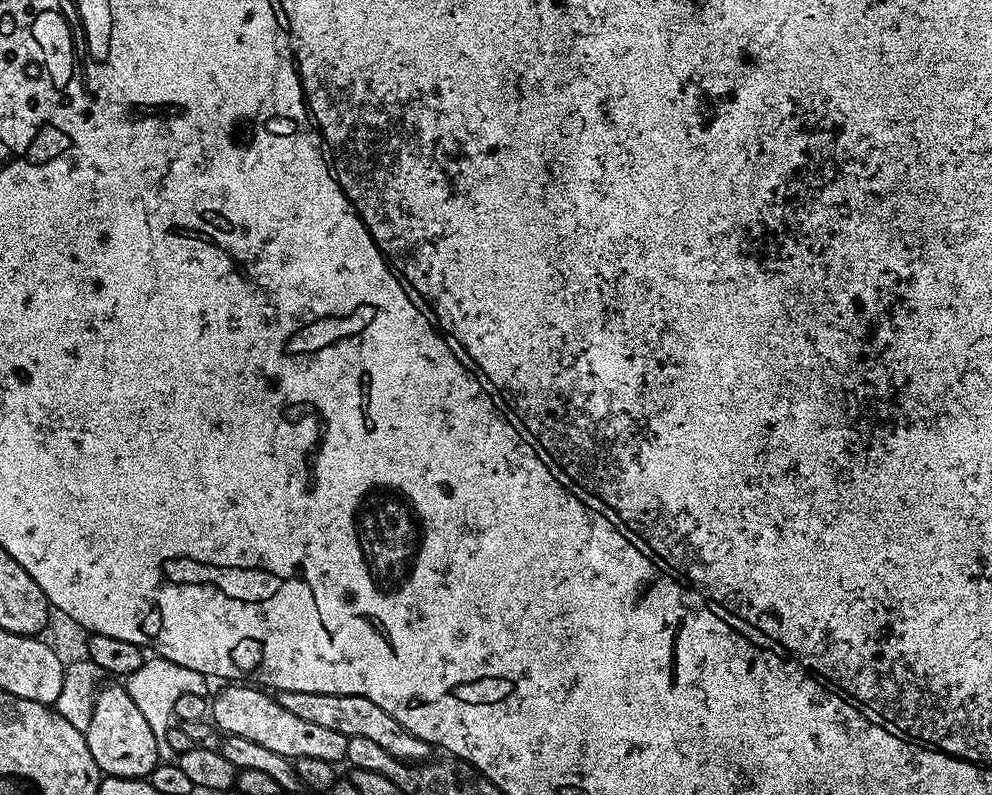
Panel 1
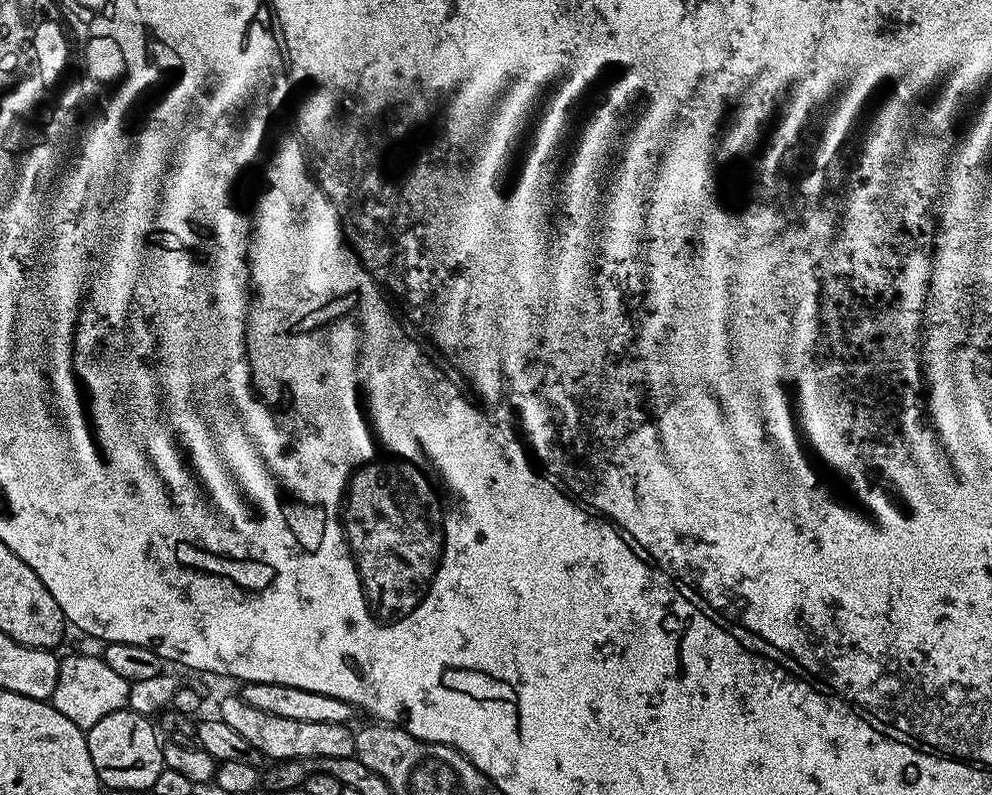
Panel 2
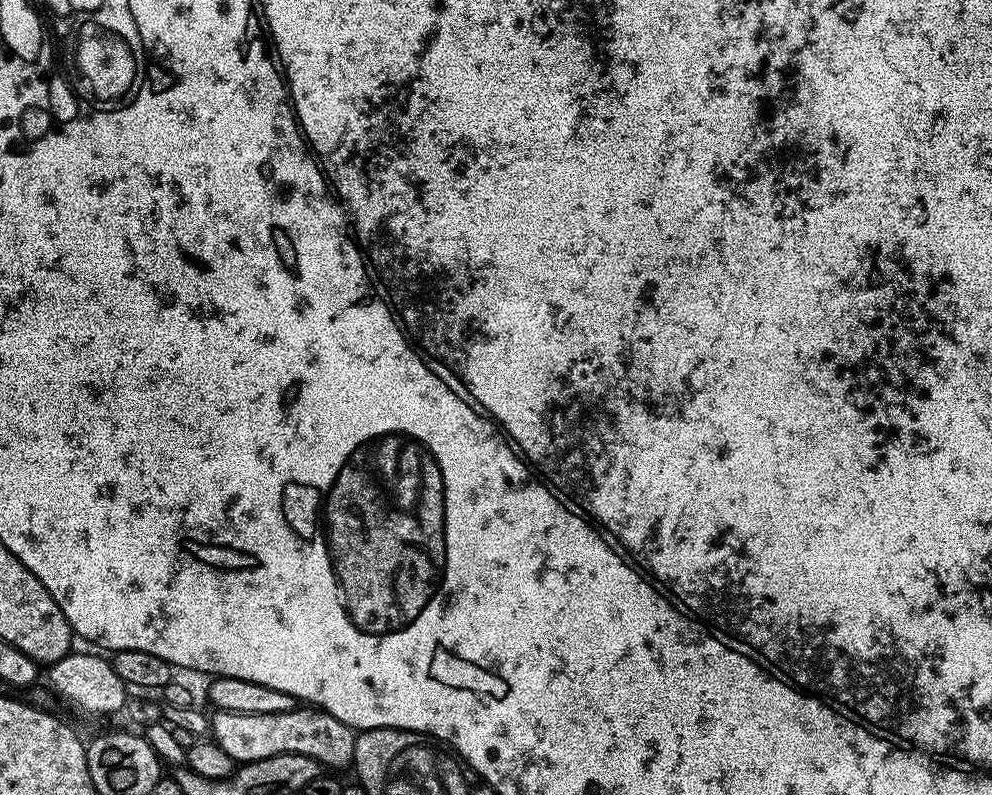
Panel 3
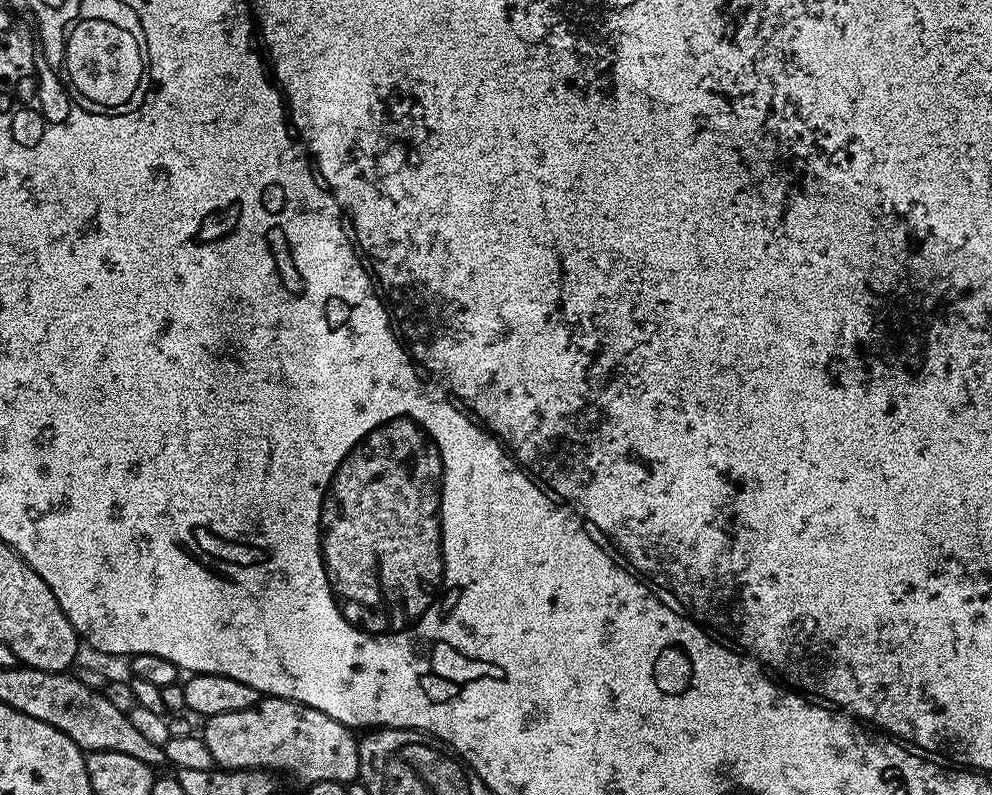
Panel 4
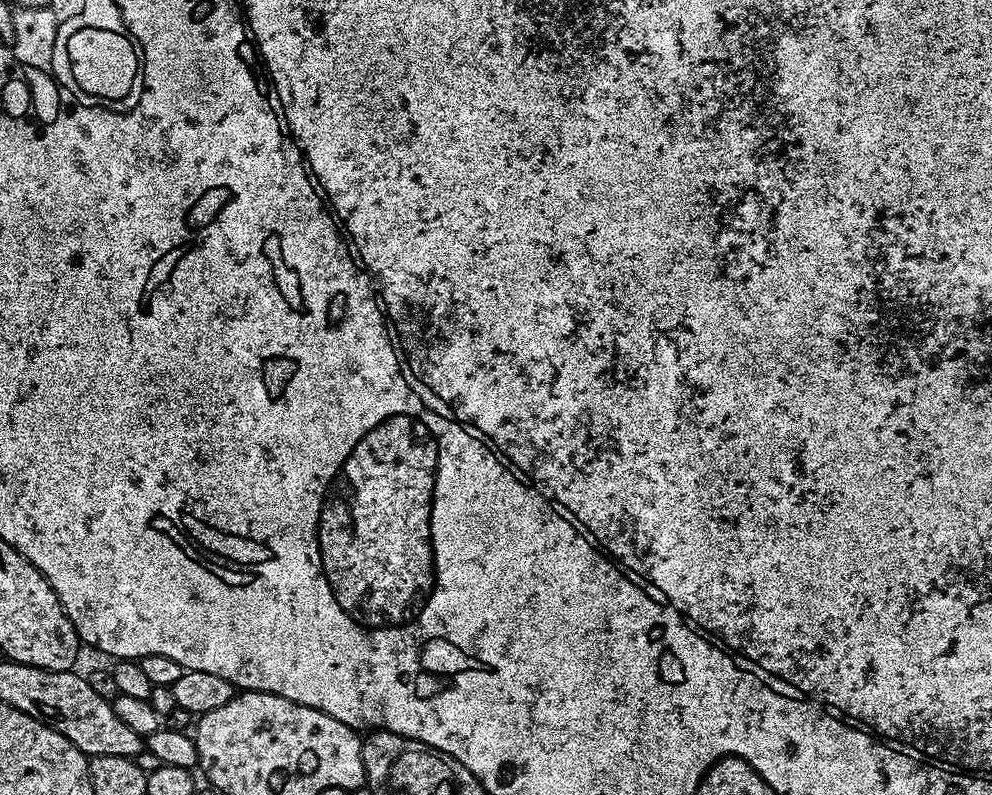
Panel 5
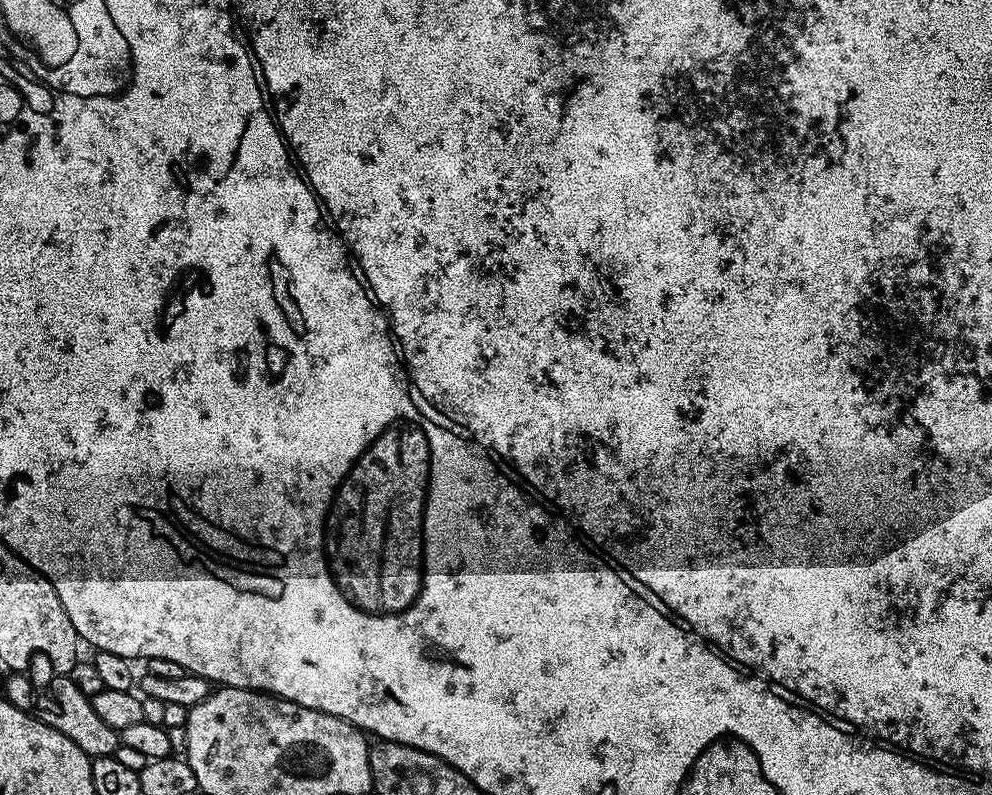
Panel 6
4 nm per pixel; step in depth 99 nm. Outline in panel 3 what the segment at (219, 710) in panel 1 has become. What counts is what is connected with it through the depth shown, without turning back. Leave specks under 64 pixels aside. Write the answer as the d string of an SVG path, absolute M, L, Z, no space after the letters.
M297 706L292 712L279 712L278 714L238 714L237 712L213 711L210 716L210 736L219 748L226 750L226 754L230 754L230 758L237 762L261 760L262 758L270 758L274 754L306 754L310 758L314 758L325 769L336 770L332 768L344 768L352 764L352 759L354 758L354 742L356 741L357 733L353 729L347 728L342 722L338 722L338 718L334 718L329 712L317 710L312 706Z

